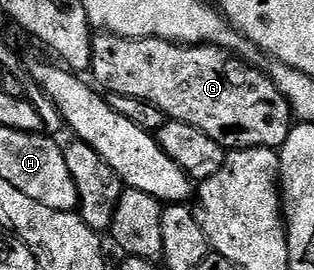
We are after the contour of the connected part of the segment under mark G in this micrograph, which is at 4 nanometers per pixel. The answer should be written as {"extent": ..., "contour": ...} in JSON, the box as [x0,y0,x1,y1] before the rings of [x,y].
{"extent":[89,32,292,151],"contour":[[[98,32],[94,34],[89,73],[94,74],[93,81],[107,95],[119,94],[144,100],[160,108],[167,119],[200,128],[204,136],[212,136],[212,140],[225,146],[227,151],[244,148],[278,150],[288,140],[292,129],[290,105],[273,77],[267,71],[265,74],[249,66],[242,56],[220,46],[187,46],[163,38],[122,38],[119,34]]]}

